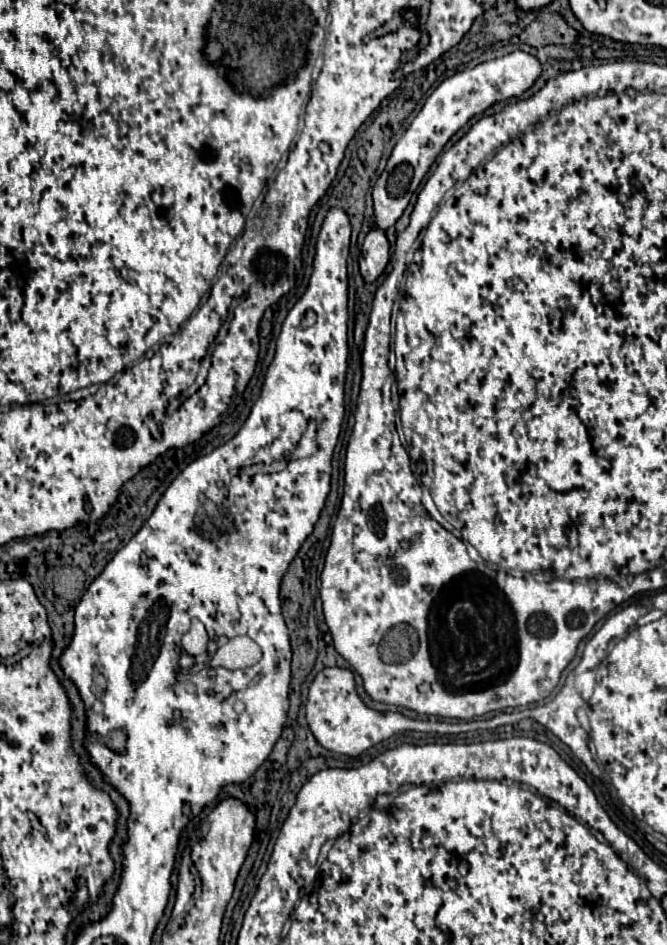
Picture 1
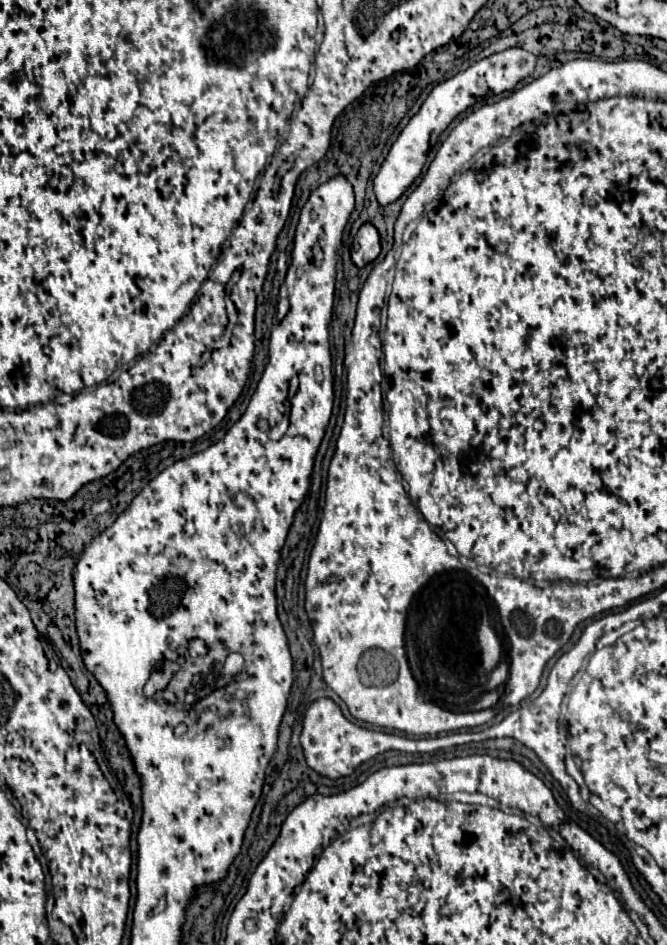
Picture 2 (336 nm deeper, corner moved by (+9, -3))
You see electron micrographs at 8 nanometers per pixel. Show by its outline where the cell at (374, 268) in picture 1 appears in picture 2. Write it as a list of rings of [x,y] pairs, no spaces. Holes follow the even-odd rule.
[[[364,223],[352,241],[352,261],[364,267],[380,255],[380,235],[372,223]]]

